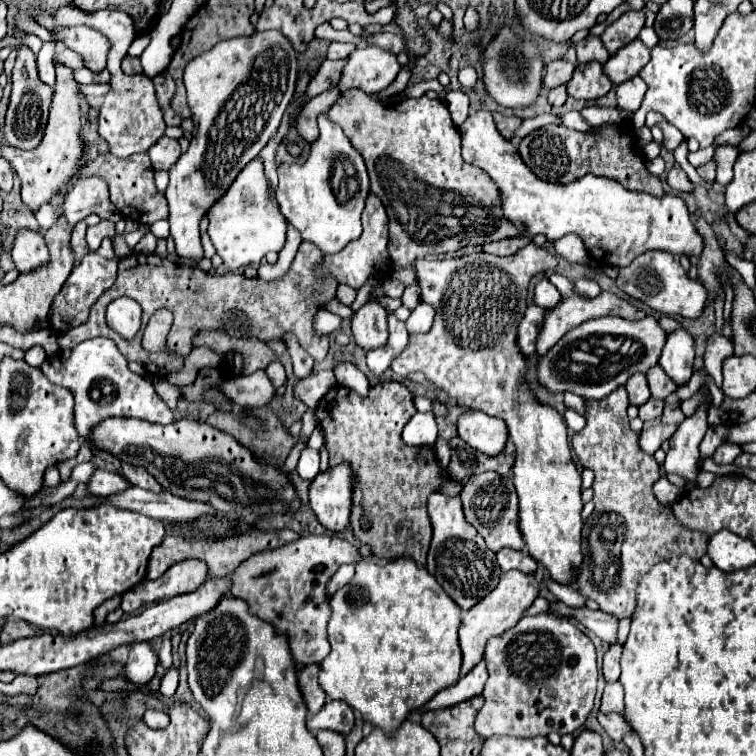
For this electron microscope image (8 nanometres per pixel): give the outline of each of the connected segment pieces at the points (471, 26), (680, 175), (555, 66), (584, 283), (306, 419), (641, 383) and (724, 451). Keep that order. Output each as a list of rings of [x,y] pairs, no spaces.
[[[468,6],[464,17],[464,22],[466,22],[466,29],[469,32],[475,32],[479,29],[480,17],[473,7]]]
[[[675,164],[675,166],[669,170],[667,182],[669,182],[669,186],[671,186],[673,190],[679,190],[679,192],[689,192],[689,190],[693,190],[693,184],[689,182],[687,174],[683,172],[683,168],[681,168],[679,164]]]
[[[555,60],[545,68],[545,76],[543,76],[543,92],[553,90],[559,84],[567,84],[571,80],[573,74],[573,64],[567,60]]]
[[[583,278],[583,280],[577,280],[577,282],[575,282],[575,292],[577,292],[579,296],[583,296],[583,298],[595,298],[595,296],[601,292],[601,288],[599,288],[597,282]]]
[[[309,408],[305,414],[303,414],[303,430],[301,430],[301,436],[311,436],[311,432],[313,432],[313,428],[317,426],[317,422],[315,422],[315,408]]]
[[[633,374],[633,376],[627,380],[625,388],[627,388],[627,392],[629,392],[629,402],[635,404],[635,406],[641,406],[643,402],[647,402],[647,400],[651,398],[645,374]]]
[[[723,442],[723,444],[715,450],[715,454],[713,454],[713,462],[715,462],[715,464],[731,464],[733,458],[735,458],[739,452],[743,452],[741,446],[735,446],[735,444],[731,444],[731,442]]]

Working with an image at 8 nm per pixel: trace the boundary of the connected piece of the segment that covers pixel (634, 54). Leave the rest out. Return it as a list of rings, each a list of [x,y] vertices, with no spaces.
[[[635,38],[627,46],[619,48],[613,56],[609,56],[609,60],[603,64],[603,72],[611,78],[613,84],[621,84],[639,74],[639,70],[649,62],[649,58],[649,48],[639,38]]]

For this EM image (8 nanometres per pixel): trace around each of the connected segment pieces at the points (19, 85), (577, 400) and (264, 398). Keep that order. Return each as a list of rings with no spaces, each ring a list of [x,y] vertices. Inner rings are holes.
[[[25,44],[17,46],[17,60],[15,60],[11,80],[13,80],[13,90],[11,90],[11,102],[9,102],[9,110],[7,110],[7,118],[5,118],[3,138],[9,146],[21,148],[21,150],[31,150],[43,138],[43,130],[45,130],[45,124],[47,124],[47,114],[49,114],[53,90],[51,90],[49,84],[41,82],[39,72],[37,72],[37,56]]]
[[[566,392],[564,394],[564,404],[570,408],[573,408],[574,410],[577,410],[579,414],[586,416],[585,401],[580,396],[571,392]]]
[[[257,370],[249,376],[229,378],[223,384],[223,392],[237,406],[259,408],[259,406],[265,406],[271,402],[271,398],[275,396],[275,386],[271,386],[271,380],[267,378],[265,370]]]

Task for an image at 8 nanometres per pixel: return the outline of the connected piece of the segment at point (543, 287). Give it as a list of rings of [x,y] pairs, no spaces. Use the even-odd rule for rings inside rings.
[[[543,278],[537,286],[535,286],[535,304],[543,306],[543,308],[551,308],[559,302],[561,294],[559,290],[555,290],[555,286],[551,286],[551,282],[547,278]]]

